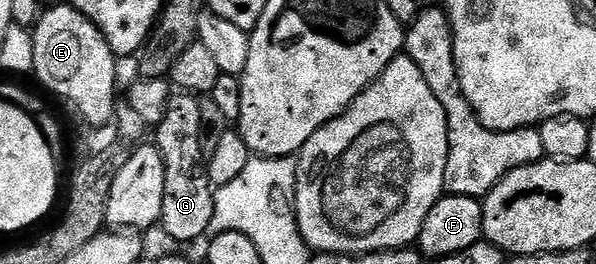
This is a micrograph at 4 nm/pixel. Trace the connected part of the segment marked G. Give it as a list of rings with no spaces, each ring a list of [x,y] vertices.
[[[177,94],[169,101],[167,110],[163,114],[163,122],[155,125],[155,143],[163,154],[163,162],[167,170],[167,186],[163,190],[163,210],[161,211],[160,227],[165,227],[165,232],[173,240],[181,244],[189,244],[201,235],[206,235],[211,226],[213,217],[213,193],[215,191],[209,182],[206,161],[202,159],[199,148],[199,108],[200,102],[196,95]]]

